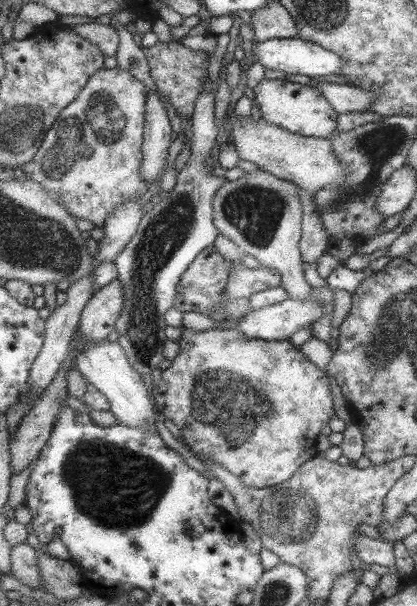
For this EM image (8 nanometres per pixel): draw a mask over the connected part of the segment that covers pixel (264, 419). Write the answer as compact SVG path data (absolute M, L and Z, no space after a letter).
M183 325L179 327L181 330L181 337L179 337L178 341L179 354L172 359L171 366L162 371L161 380L159 385L155 387L153 397L158 411L163 413L181 430L187 447L190 448L195 457L214 459L217 463L229 469L231 473L237 474L237 477L240 477L240 480L248 486L263 489L287 481L291 476L295 475L297 469L306 461L312 460L318 455L319 451L316 448L317 436L323 428L329 425L331 419L337 417L333 409L333 394L331 394L329 380L327 379L329 376L327 370L326 372L319 370L313 362L309 361L309 358L299 349L299 346L293 345L290 340L265 341L242 337L235 328L212 328L196 332L191 328L185 328Z

